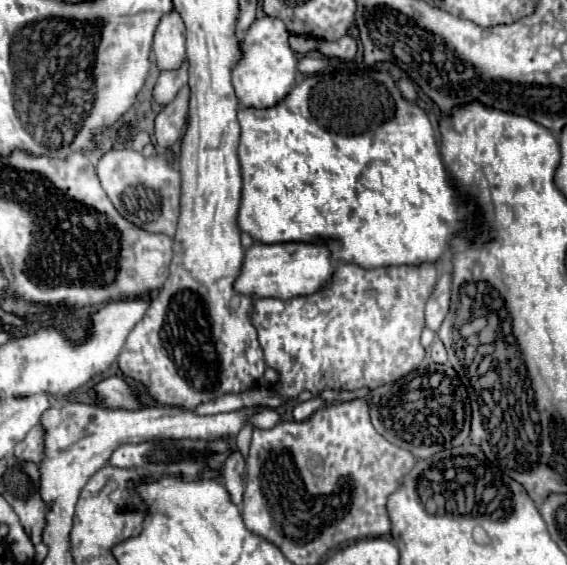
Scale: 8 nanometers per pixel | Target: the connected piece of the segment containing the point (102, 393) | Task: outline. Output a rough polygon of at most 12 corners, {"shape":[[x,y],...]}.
{"shape":[[103,379],[95,391],[105,407],[139,409],[133,383]]}

